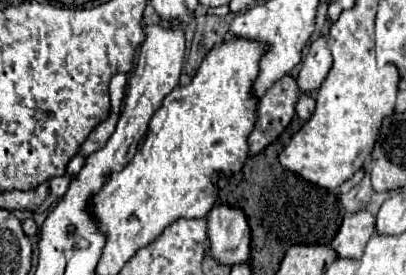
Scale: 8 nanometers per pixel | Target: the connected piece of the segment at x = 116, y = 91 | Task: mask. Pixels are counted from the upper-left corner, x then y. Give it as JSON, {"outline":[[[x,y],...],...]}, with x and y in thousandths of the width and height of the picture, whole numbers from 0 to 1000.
{"outline":[[[283,269],[273,284],[268,342],[273,342],[273,393],[283,407],[293,407],[293,393],[298,393],[298,371],[303,371],[303,349],[308,349],[308,313],[313,313],[313,276],[308,269]]]}

